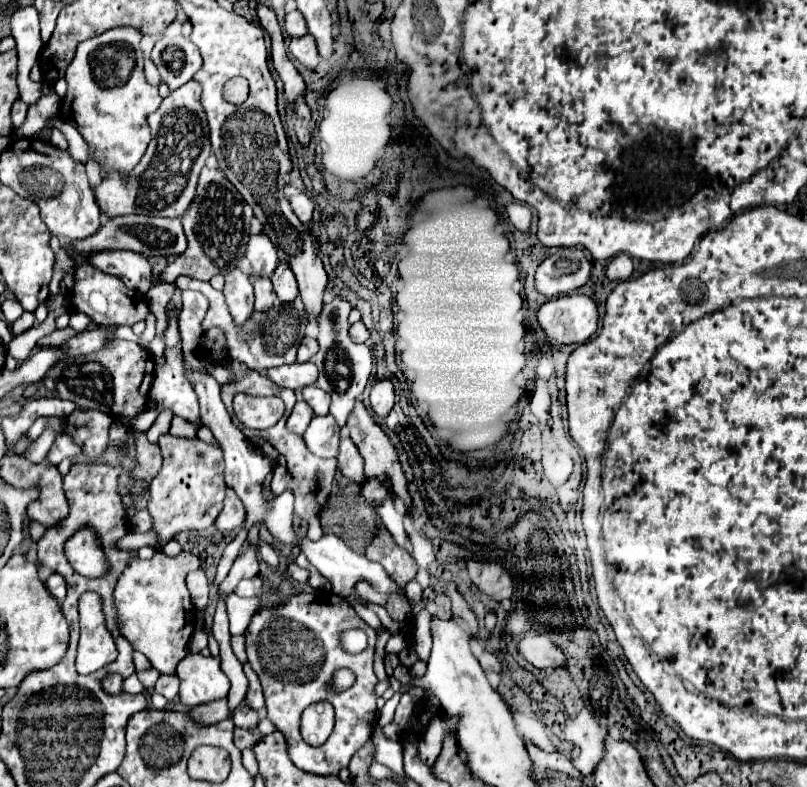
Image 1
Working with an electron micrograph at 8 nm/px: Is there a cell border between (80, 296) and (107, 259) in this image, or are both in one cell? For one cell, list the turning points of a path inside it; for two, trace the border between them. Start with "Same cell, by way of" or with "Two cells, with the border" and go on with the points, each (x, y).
Two cells, with the border (81, 262), (95, 266), (106, 274), (116, 276), (126, 285), (126, 288), (146, 295)

